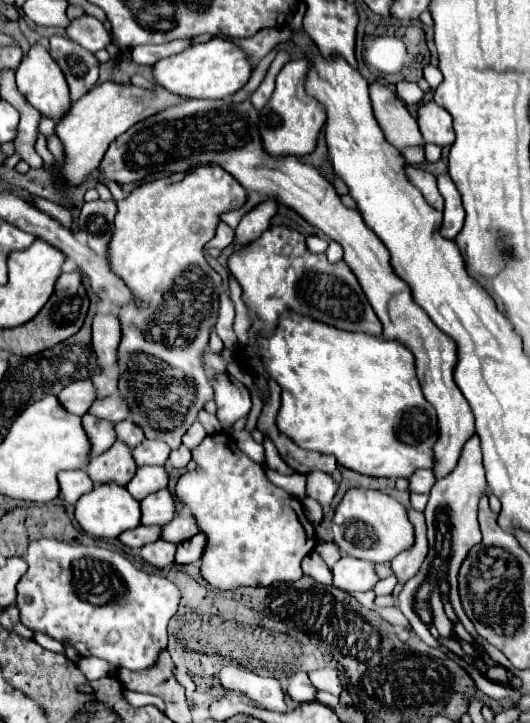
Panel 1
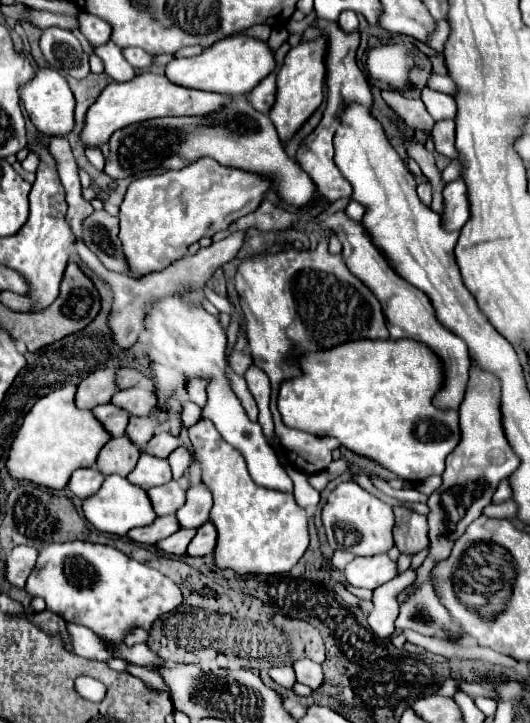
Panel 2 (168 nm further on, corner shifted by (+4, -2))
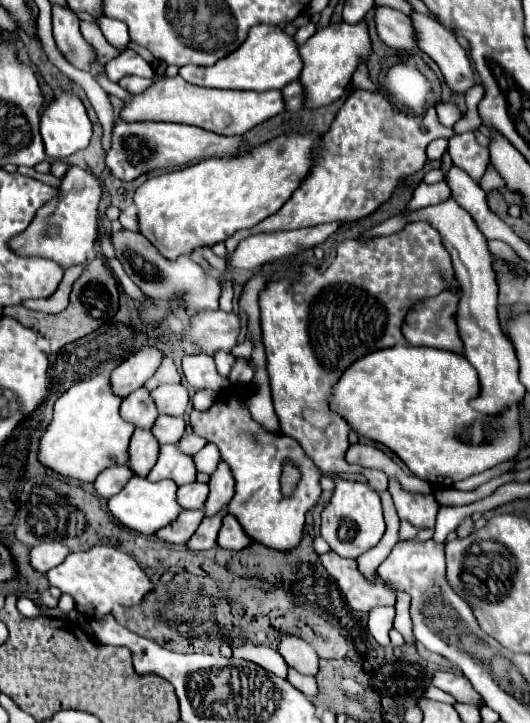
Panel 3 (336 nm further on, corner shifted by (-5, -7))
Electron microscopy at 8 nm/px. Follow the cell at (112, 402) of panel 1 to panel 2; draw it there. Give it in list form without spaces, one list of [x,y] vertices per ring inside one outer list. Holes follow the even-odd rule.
[[[133,386],[127,390],[115,392],[115,396],[111,398],[111,404],[123,408],[131,416],[149,416],[149,412],[155,406],[155,396],[151,390],[143,386]]]

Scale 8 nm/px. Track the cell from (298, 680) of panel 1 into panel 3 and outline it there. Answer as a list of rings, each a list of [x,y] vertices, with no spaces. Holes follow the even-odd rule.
[[[246,639],[242,645],[232,645],[232,655],[240,657],[240,659],[254,661],[260,667],[264,667],[264,669],[268,669],[268,671],[272,671],[272,673],[276,673],[280,677],[286,677],[286,661],[284,661],[284,657],[278,651],[274,651],[274,649],[270,649],[270,647],[262,645],[262,643]]]

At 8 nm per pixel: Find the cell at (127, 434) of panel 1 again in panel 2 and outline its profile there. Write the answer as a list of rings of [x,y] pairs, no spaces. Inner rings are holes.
[[[131,416],[129,424],[127,424],[125,436],[129,436],[129,440],[135,440],[135,444],[141,446],[141,444],[147,444],[151,440],[151,436],[153,436],[157,426],[159,426],[157,418],[151,418],[151,416],[145,416],[145,418]]]

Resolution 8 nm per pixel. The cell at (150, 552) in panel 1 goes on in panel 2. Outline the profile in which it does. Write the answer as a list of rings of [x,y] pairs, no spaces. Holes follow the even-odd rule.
[[[177,530],[175,534],[171,534],[169,538],[161,540],[157,544],[157,550],[171,554],[171,556],[183,556],[187,550],[187,544],[191,542],[191,538],[195,536],[197,530]]]

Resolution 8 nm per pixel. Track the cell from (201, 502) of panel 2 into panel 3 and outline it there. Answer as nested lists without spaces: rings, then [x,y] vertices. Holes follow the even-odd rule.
[[[226,461],[218,463],[218,469],[210,475],[210,495],[206,501],[206,515],[214,515],[220,509],[224,509],[224,505],[228,505],[228,501],[234,497],[234,477],[232,471],[228,469]]]

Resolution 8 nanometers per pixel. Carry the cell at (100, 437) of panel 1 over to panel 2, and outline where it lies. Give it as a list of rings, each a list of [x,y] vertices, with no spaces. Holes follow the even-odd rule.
[[[103,404],[103,406],[97,406],[93,410],[93,414],[103,424],[103,428],[107,428],[107,434],[111,438],[125,434],[125,426],[127,426],[129,414],[123,412],[121,408],[117,408],[113,404]]]

